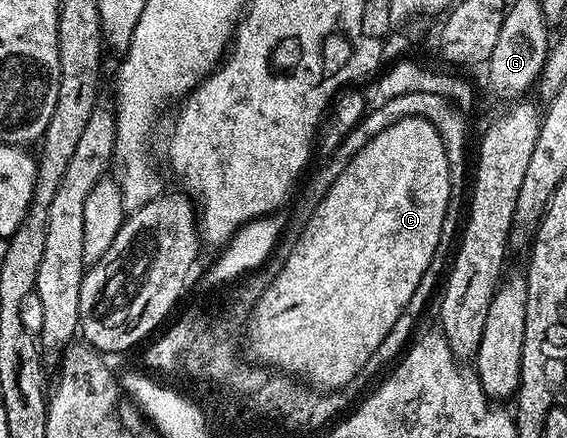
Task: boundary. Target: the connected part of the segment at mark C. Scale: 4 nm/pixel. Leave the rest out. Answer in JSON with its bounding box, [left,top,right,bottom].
[247,116,452,390]

